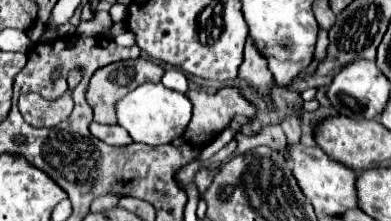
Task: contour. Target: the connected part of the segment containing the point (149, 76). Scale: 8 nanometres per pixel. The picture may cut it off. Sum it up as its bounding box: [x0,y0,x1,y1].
[86,58,164,124]

